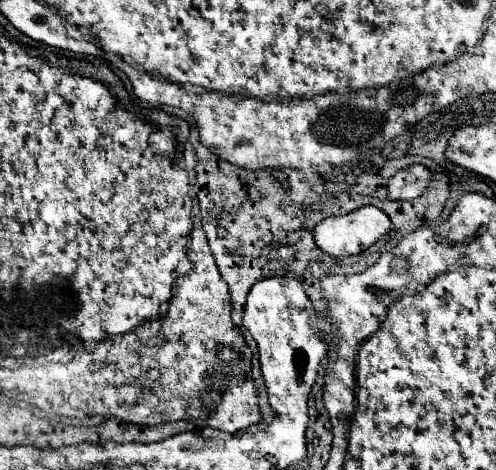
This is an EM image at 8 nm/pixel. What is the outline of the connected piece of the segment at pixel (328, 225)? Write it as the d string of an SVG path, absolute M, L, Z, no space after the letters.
M363 206L351 214L345 214L345 216L329 216L325 220L321 220L315 226L313 240L315 240L317 248L323 250L325 254L329 254L333 258L345 258L345 256L353 256L353 254L367 250L385 232L389 232L389 226L391 226L391 220L387 218L387 214L383 210L379 210L375 206Z

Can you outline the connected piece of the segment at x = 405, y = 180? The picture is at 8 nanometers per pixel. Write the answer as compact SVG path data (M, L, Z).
M413 164L399 170L389 180L389 198L391 200L415 200L427 188L431 172L423 164Z

